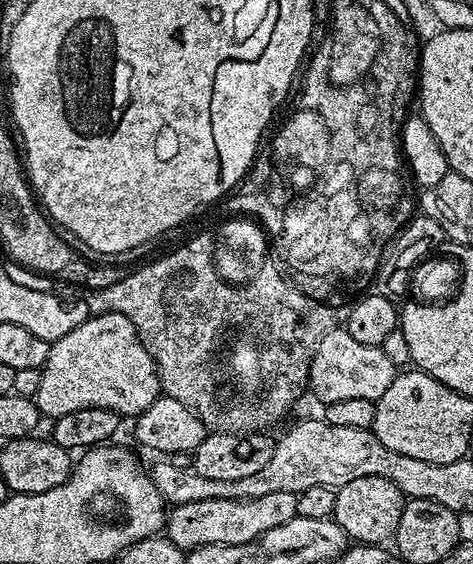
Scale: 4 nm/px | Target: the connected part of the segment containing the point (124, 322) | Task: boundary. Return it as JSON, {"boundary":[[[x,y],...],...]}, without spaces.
{"boundary":[[[97,314],[90,316],[74,332],[66,332],[62,340],[51,343],[48,347],[48,359],[40,370],[40,383],[34,399],[45,419],[55,420],[66,416],[66,412],[78,412],[82,408],[106,408],[121,416],[138,416],[156,398],[161,397],[160,369],[152,359],[149,347],[141,342],[134,324],[124,315]]]}

